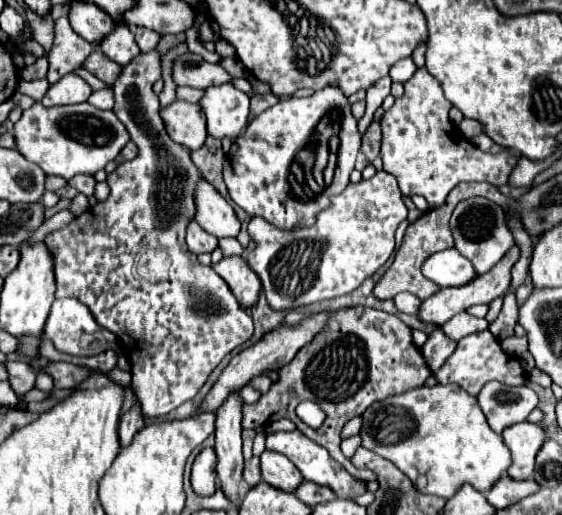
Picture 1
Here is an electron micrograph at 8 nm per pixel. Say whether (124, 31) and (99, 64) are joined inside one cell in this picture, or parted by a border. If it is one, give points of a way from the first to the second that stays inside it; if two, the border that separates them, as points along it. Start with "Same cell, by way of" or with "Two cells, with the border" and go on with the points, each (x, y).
Two cells, with the border (99, 47), (100, 50), (106, 56), (108, 56), (108, 58), (111, 58), (114, 62), (121, 64), (123, 67)

